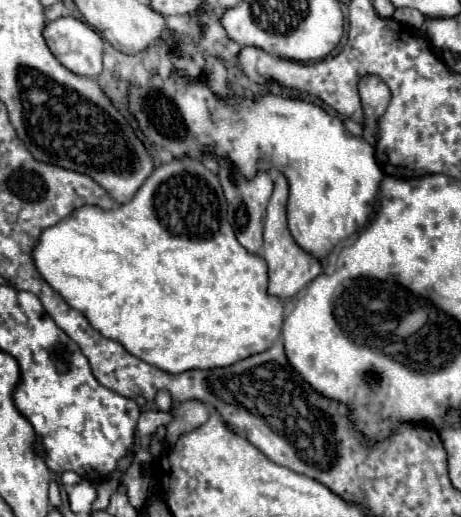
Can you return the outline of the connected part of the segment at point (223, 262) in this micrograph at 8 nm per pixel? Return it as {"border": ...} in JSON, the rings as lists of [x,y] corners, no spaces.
{"border":[[[183,158],[173,160],[169,164],[163,164],[155,168],[155,172],[145,180],[145,184],[139,188],[139,192],[133,196],[131,202],[115,206],[111,210],[95,208],[95,206],[83,206],[77,208],[75,214],[63,218],[59,224],[45,228],[39,236],[39,242],[33,248],[33,262],[39,270],[39,274],[45,278],[45,282],[59,292],[71,308],[83,312],[89,320],[89,324],[101,332],[105,338],[111,338],[115,342],[121,342],[127,352],[133,356],[145,360],[151,366],[157,366],[163,372],[169,374],[181,374],[187,370],[211,370],[211,368],[223,368],[231,366],[247,356],[265,352],[279,336],[281,324],[283,324],[283,302],[275,296],[267,294],[267,264],[263,258],[249,254],[235,238],[233,228],[227,222],[227,204],[221,190],[221,184],[213,172],[209,172],[201,160],[197,158]]]}

